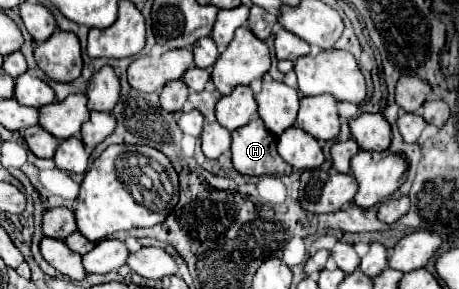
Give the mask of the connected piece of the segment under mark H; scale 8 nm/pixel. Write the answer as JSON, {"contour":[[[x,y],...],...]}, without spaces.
{"contour":[[[255,116],[247,126],[233,132],[233,166],[239,174],[265,176],[265,174],[291,174],[291,166],[277,154],[277,138],[269,134],[263,120]]]}

